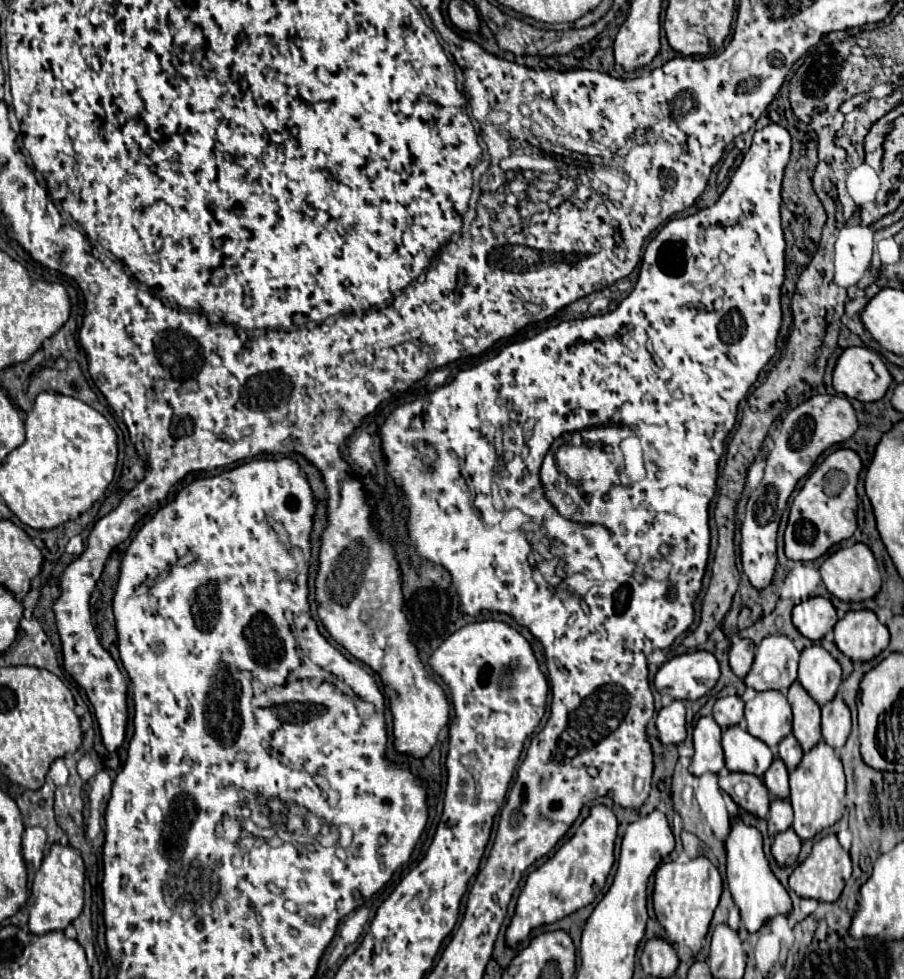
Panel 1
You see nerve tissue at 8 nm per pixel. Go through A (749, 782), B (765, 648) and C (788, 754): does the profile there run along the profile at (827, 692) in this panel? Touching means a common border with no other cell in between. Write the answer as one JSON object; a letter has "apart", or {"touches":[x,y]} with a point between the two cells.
{"A":"apart","B":{"touches":[797,666]},"C":"apart"}

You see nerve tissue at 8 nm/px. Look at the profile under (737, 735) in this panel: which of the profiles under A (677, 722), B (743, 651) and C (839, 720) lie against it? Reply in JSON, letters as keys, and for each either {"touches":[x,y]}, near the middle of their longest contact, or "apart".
{"A":"apart","B":"apart","C":"apart"}

